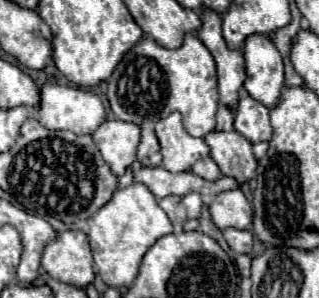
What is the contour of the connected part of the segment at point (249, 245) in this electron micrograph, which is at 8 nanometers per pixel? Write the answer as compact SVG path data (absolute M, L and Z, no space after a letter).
M227 228L223 232L229 248L235 254L251 254L253 252L253 234L249 230L235 230L235 228Z

